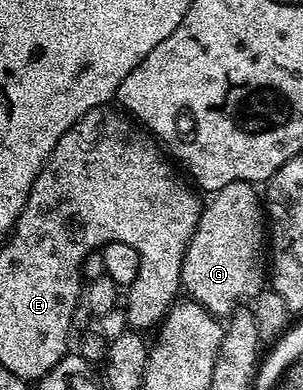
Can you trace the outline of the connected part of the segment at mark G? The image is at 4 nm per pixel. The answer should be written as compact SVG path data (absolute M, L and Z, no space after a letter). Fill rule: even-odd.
M232 182L213 193L209 200L201 209L198 226L184 253L180 279L191 299L211 314L224 318L243 305L240 303L254 300L257 293L263 291L266 282L266 270L262 268L262 254L266 252L266 214L257 187L246 182Z

